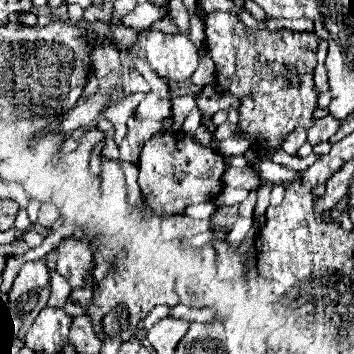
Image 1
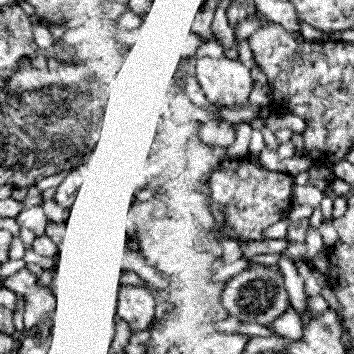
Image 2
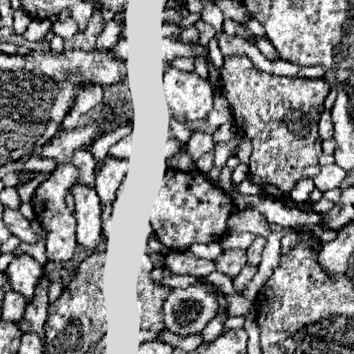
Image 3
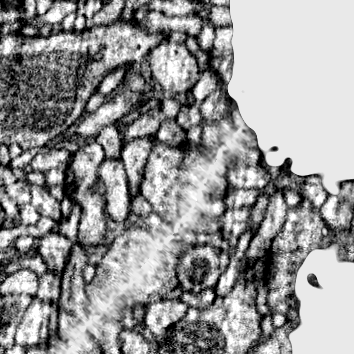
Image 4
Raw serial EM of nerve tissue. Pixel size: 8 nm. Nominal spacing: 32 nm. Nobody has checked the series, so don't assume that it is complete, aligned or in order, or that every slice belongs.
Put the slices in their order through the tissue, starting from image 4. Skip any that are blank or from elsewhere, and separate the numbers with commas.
4, 3, 1, 2

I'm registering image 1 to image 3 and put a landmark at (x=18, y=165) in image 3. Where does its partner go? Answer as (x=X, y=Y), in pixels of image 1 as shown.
(x=40, y=138)

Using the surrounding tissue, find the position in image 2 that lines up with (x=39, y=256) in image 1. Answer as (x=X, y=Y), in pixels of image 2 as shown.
(x=45, y=286)

